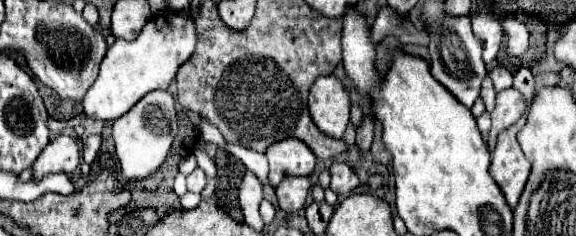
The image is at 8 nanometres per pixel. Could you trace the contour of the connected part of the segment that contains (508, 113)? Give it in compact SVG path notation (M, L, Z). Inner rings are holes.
M505 89L501 93L497 93L497 105L491 113L491 119L493 119L493 125L491 125L491 131L489 131L489 139L487 139L487 145L489 149L495 147L495 141L497 141L497 135L511 127L521 115L525 113L525 97L517 91L517 89Z

